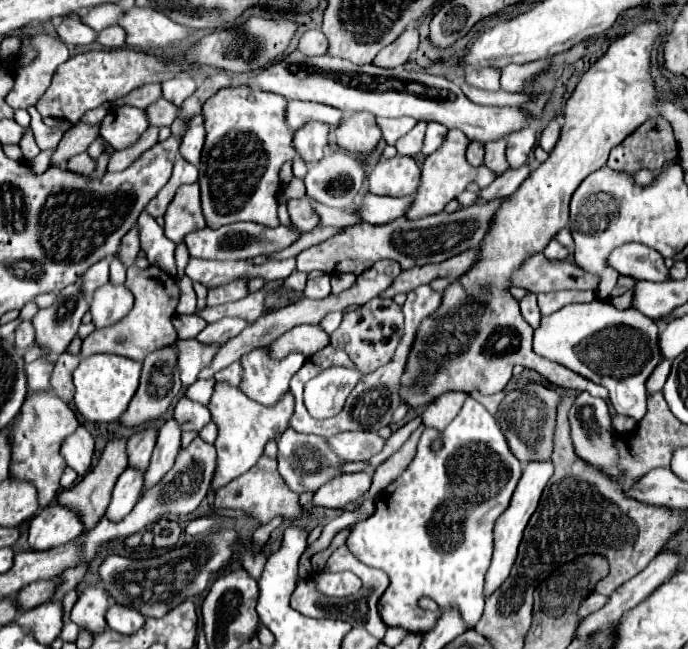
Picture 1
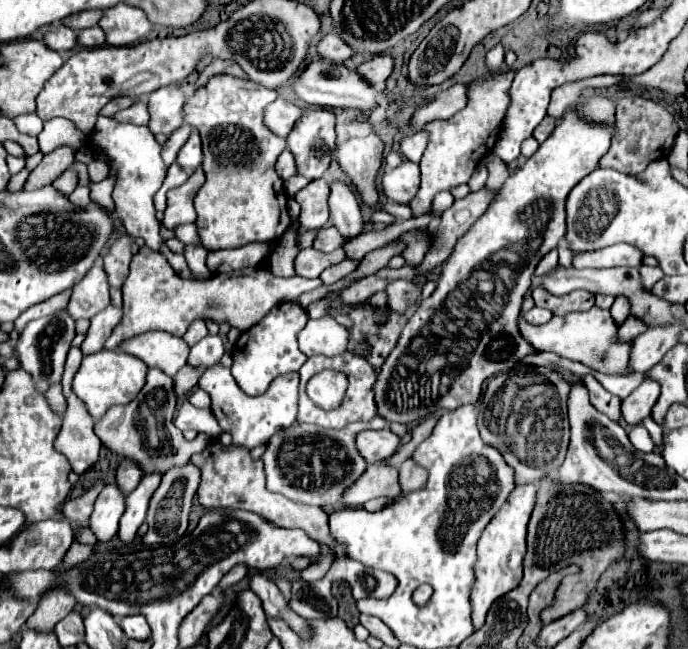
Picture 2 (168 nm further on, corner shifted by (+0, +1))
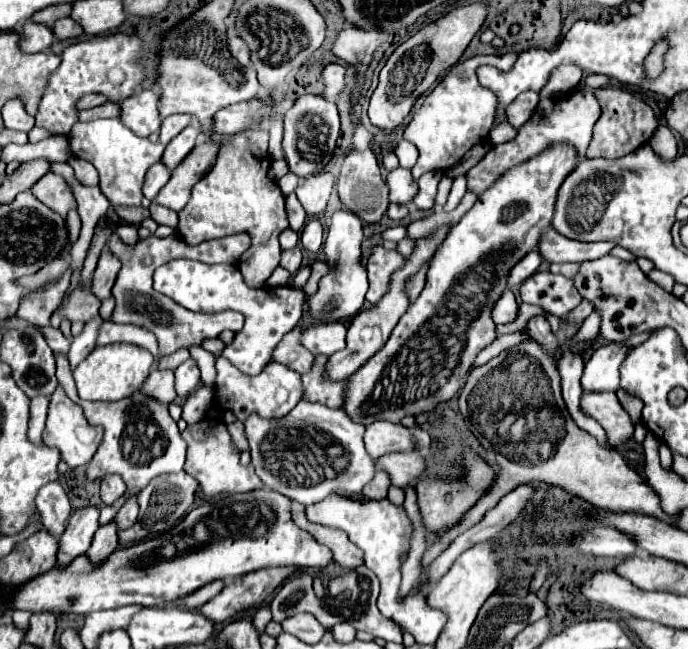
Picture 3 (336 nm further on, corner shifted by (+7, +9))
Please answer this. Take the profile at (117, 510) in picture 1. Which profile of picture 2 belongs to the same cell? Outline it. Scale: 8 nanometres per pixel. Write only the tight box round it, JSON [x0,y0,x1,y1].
[91,483,125,541]

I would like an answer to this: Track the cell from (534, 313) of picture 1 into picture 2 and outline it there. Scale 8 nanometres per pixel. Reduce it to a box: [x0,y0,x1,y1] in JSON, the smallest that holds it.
[521,307,553,325]

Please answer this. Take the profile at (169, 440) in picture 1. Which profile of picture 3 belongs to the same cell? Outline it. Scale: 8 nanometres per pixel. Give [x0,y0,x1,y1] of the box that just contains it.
[88,523,118,561]

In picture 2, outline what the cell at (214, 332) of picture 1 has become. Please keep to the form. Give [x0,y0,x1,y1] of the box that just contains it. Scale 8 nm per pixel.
[189,335,225,367]

